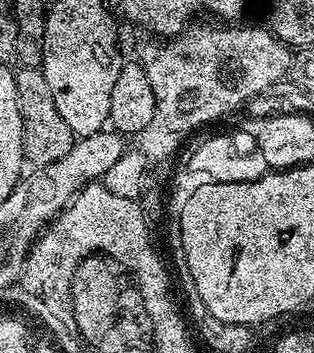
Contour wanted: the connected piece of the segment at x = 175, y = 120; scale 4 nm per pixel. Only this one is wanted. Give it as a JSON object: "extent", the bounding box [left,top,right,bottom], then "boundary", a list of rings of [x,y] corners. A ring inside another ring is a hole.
{"extent":[138,22,293,132],"boundary":[[[245,22],[212,23],[216,24],[204,24],[201,28],[189,26],[171,39],[152,38],[149,44],[140,48],[138,63],[146,70],[146,78],[150,78],[159,119],[164,119],[165,126],[176,132],[200,128],[211,120],[230,115],[235,108],[243,109],[252,97],[266,90],[266,86],[274,86],[285,79],[292,66],[293,53],[289,45],[279,40],[267,27],[255,28]]]}

